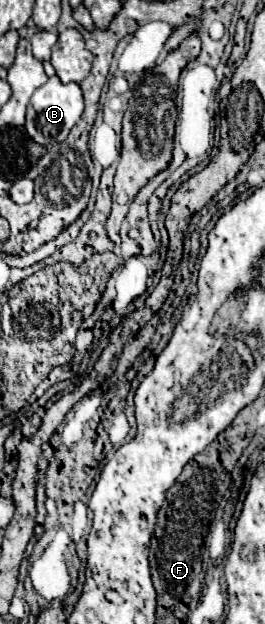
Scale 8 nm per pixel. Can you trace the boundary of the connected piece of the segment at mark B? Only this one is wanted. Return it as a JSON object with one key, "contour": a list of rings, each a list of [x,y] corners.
{"contour":[[[57,76],[49,78],[47,84],[35,90],[27,108],[27,132],[37,144],[51,144],[51,142],[65,142],[71,128],[83,114],[83,94],[79,84],[63,84]]]}

